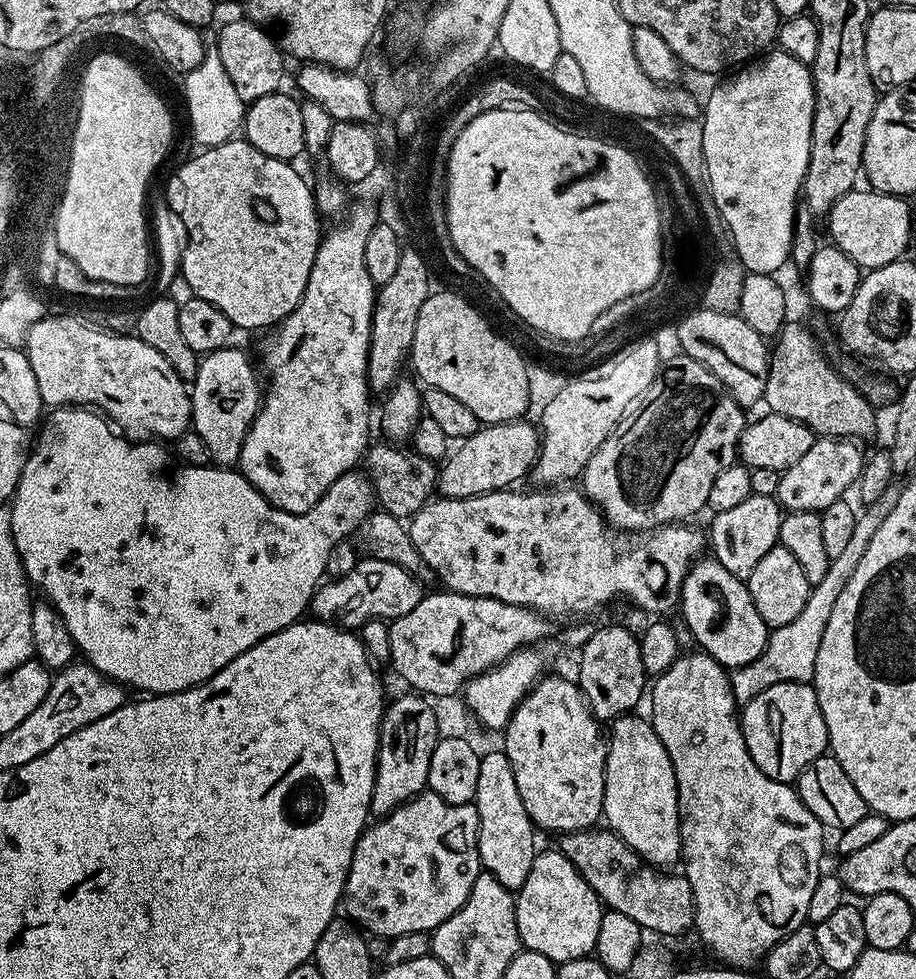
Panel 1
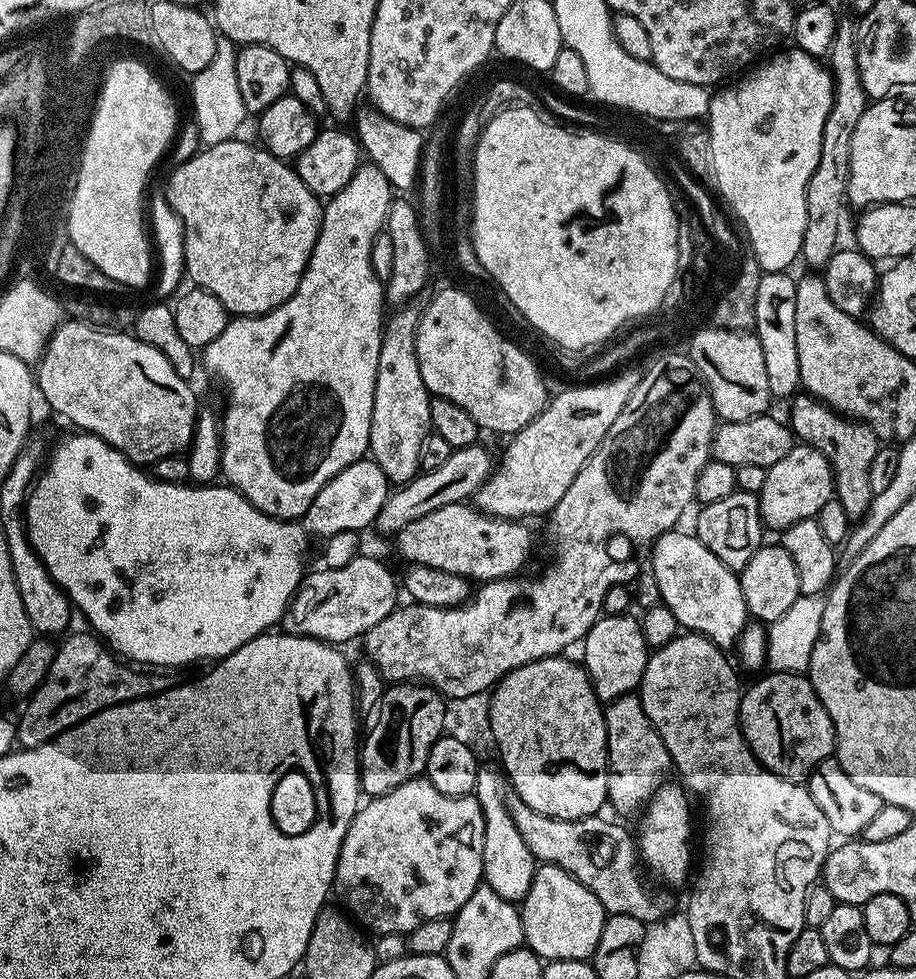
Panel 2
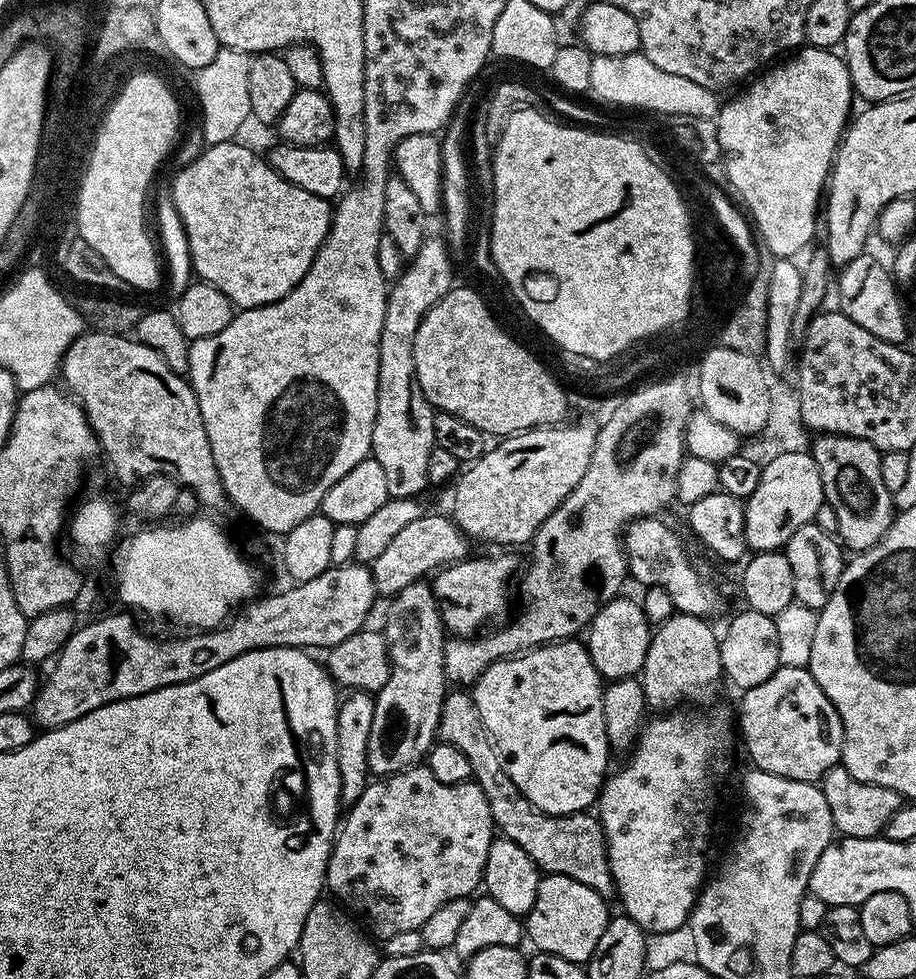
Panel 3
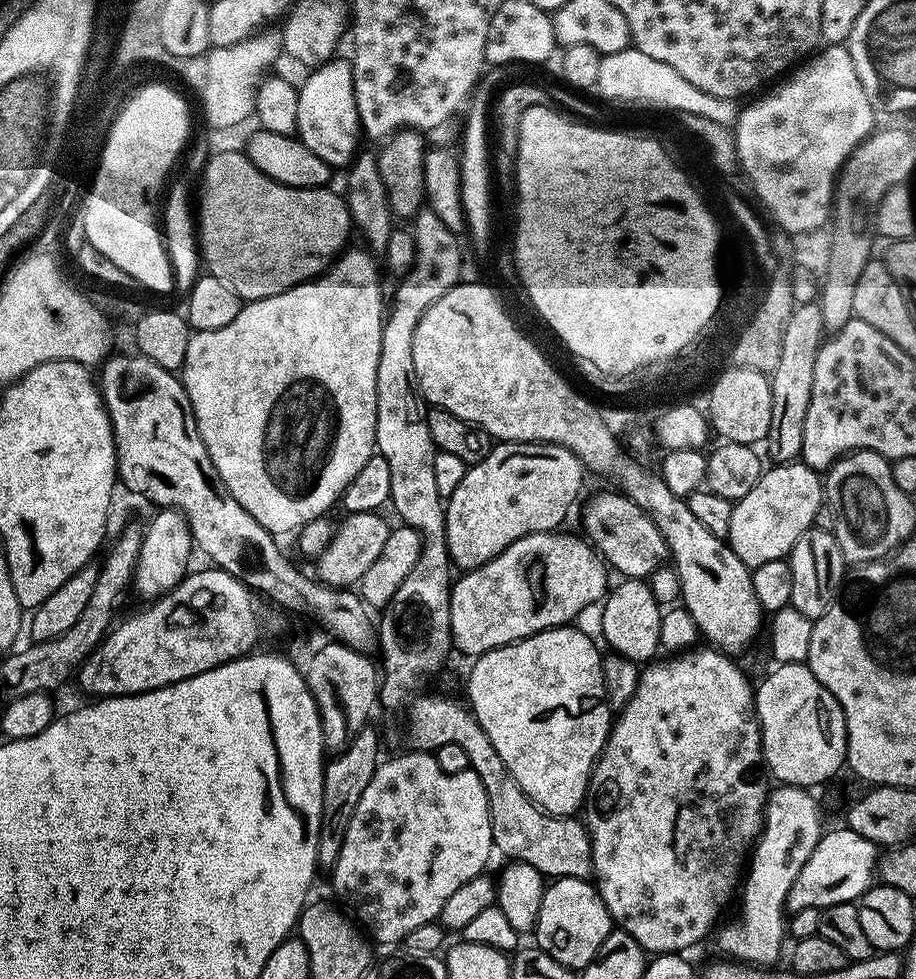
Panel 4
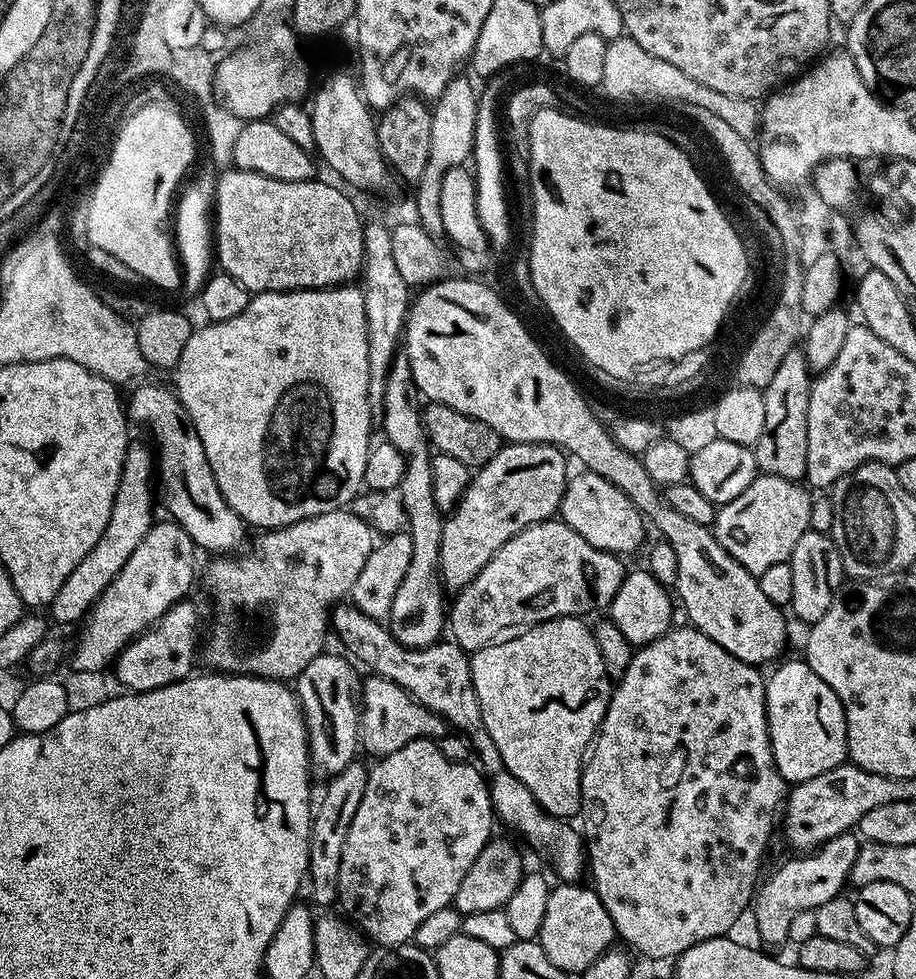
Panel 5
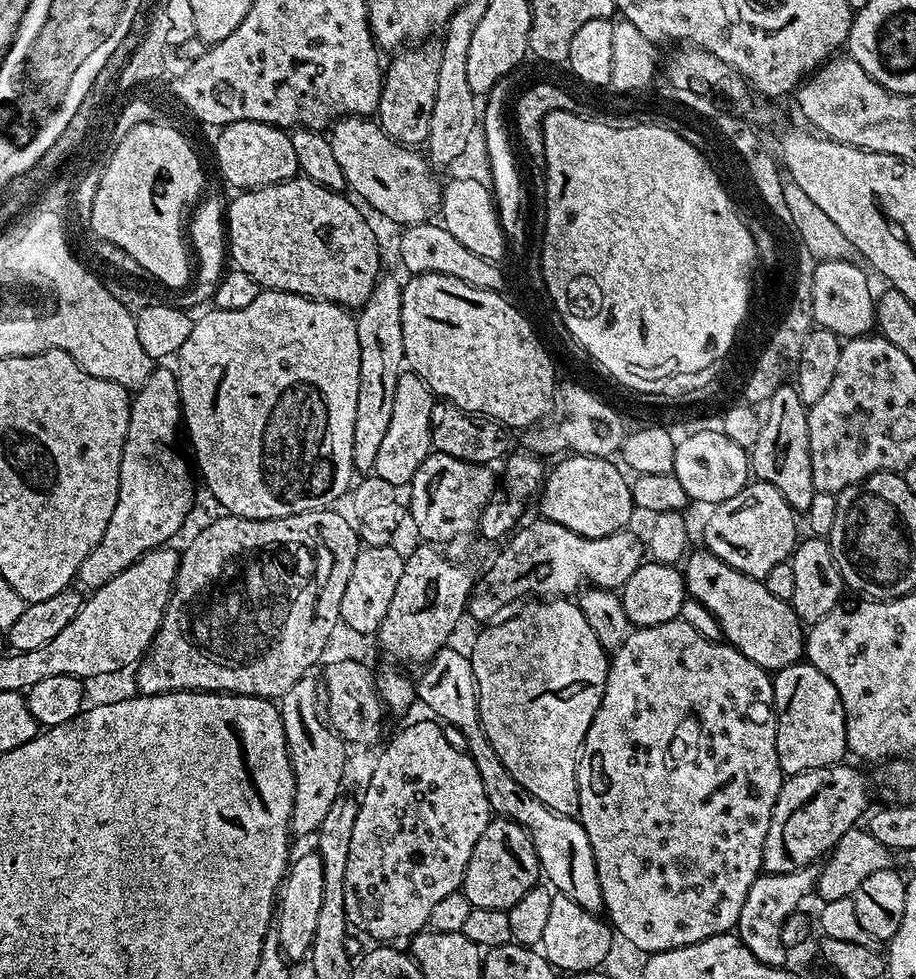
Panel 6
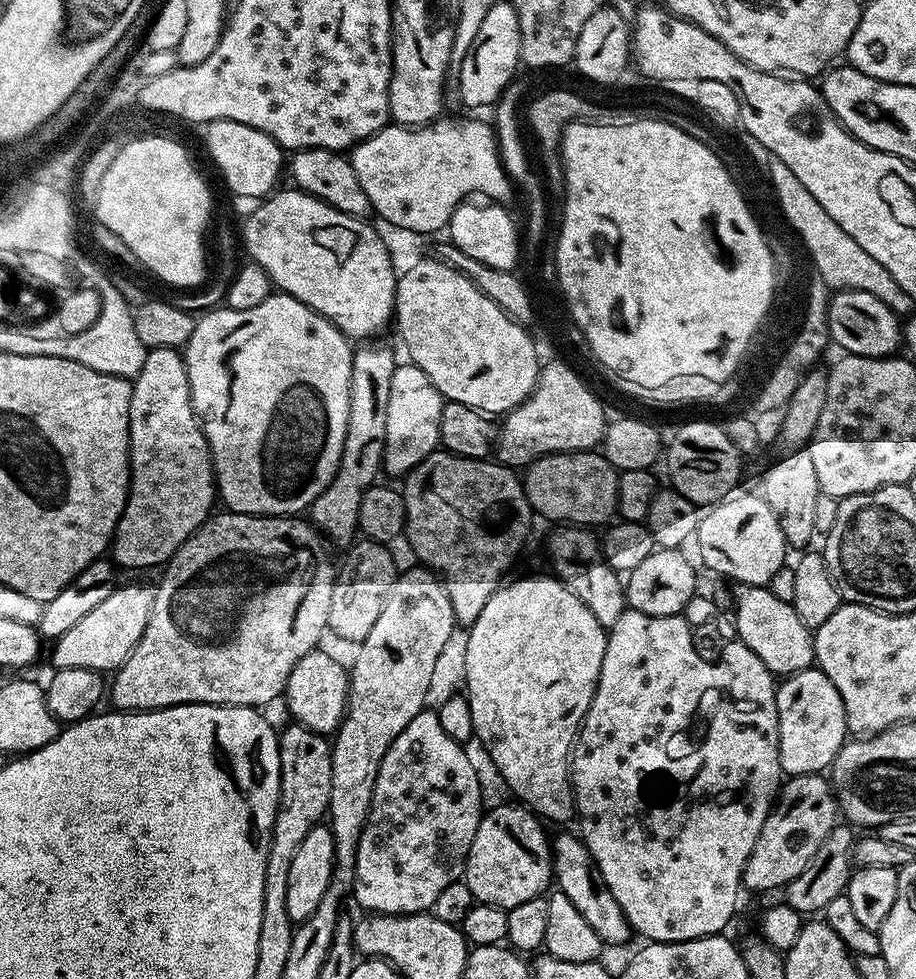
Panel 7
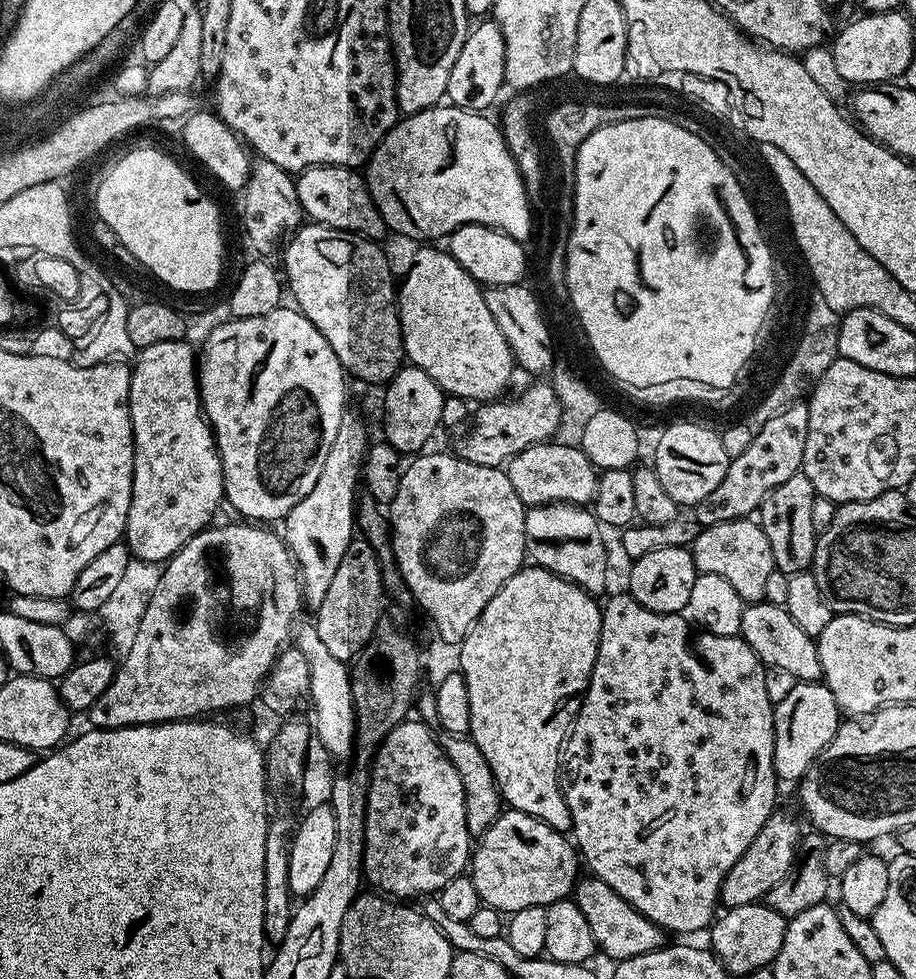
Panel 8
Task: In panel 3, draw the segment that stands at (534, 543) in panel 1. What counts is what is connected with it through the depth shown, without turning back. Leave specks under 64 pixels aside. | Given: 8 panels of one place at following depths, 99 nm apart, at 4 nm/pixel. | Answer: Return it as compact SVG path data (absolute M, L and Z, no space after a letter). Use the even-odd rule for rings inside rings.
M425 514L419 516L416 521L409 522L401 532L393 538L390 546L378 554L371 564L372 577L377 593L381 597L395 598L406 586L413 584L415 580L424 580L429 574L449 565L463 560L469 555L470 541L461 532L455 520L444 516L431 516Z

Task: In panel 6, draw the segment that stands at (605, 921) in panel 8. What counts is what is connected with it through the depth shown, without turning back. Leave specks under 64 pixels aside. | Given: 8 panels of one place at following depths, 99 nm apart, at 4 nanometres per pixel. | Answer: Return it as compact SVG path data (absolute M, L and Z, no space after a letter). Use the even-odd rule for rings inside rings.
M453 646L441 648L437 656L423 665L424 673L415 677L416 699L429 708L431 715L445 725L462 730L468 739L468 755L474 766L478 766L478 778L482 778L482 790L486 790L486 798L490 802L493 813L508 817L514 823L527 829L534 842L534 850L538 854L540 871L543 879L559 895L570 898L570 902L578 902L582 910L600 914L604 912L604 899L598 882L598 870L594 862L594 850L590 846L590 838L586 838L586 830L574 816L563 816L550 810L534 794L530 794L508 771L498 758L494 746L490 746L490 738L486 738L484 727L480 721L478 710L478 694L476 679L472 673L472 661Z

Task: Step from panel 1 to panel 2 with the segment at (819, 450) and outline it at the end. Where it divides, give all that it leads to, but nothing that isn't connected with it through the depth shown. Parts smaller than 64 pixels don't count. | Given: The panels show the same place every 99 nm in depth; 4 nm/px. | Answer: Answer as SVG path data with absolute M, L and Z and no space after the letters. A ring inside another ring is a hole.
M797 443L786 458L774 462L774 466L767 469L766 482L762 482L762 490L758 494L760 517L765 529L783 530L794 526L794 522L813 519L822 506L834 498L830 462L808 444Z

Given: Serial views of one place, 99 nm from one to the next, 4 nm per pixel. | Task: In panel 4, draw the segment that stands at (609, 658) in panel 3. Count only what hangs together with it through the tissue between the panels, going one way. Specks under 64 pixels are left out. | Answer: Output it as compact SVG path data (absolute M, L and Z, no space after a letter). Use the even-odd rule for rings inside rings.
M624 578L619 581L621 584L611 589L603 601L600 612L600 628L604 631L604 640L611 651L618 653L637 662L648 662L657 655L656 650L661 647L660 642L660 619L662 606L654 598L647 582L640 578Z

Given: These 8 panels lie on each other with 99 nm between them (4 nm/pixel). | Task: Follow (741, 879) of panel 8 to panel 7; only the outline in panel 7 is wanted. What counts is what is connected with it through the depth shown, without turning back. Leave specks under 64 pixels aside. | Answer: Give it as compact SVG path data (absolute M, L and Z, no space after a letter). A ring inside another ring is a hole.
M823 775L793 776L785 779L780 791L768 811L766 822L762 822L762 834L746 858L743 887L752 892L772 892L775 888L783 889L818 854L818 846L834 830L838 823L838 805L832 785Z

